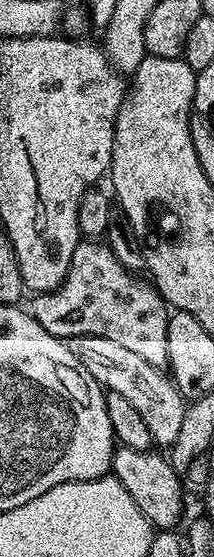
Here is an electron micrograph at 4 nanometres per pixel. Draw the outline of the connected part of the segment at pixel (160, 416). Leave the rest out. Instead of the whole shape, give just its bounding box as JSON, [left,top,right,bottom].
[68,335,187,449]

